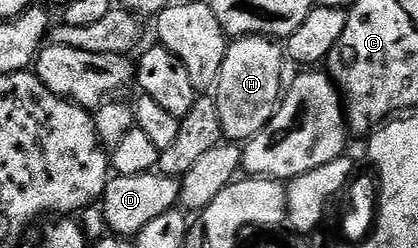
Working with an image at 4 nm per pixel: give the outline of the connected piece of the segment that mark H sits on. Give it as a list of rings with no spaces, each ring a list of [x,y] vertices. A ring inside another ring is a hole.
[[[242,36],[226,47],[215,89],[219,122],[226,141],[247,142],[271,122],[283,96],[281,75],[285,72],[285,64],[287,56],[282,45],[267,36]]]

